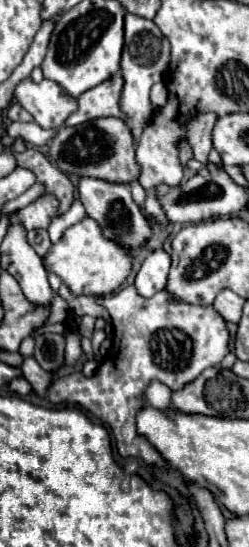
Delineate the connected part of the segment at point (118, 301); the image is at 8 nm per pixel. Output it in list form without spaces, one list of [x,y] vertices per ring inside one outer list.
[[[133,285],[109,297],[97,297],[113,319],[113,345],[93,377],[71,373],[53,381],[47,397],[55,405],[77,405],[95,415],[105,427],[111,427],[121,457],[139,457],[147,465],[163,469],[167,461],[137,433],[135,415],[145,407],[145,389],[151,381],[167,385],[171,391],[183,389],[205,369],[217,367],[229,353],[229,331],[223,317],[213,307],[195,307],[167,299],[167,291],[153,297],[141,297]]]

